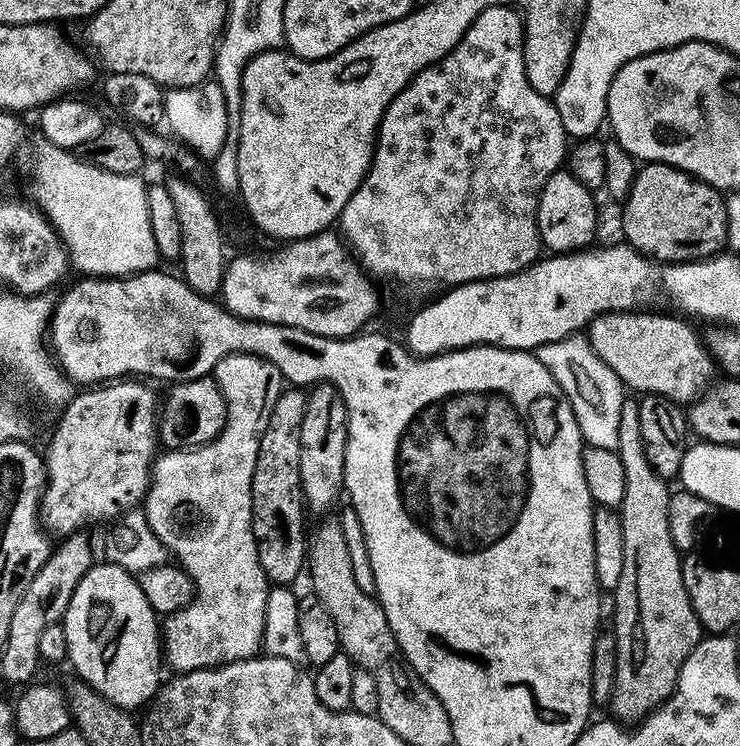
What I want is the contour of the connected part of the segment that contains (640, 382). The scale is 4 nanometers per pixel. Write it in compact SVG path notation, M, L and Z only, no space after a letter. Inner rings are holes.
M652 310L604 312L592 319L586 338L598 358L618 374L621 384L637 388L640 394L665 396L681 406L691 405L713 383L718 365L701 333L699 336L687 319L648 311Z

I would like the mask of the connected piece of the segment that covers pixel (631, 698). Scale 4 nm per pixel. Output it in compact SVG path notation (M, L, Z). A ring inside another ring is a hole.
M625 398L622 402L622 418L618 426L618 446L616 447L616 451L622 458L622 466L626 466L626 494L618 509L626 538L626 566L620 588L632 589L624 600L625 608L617 614L614 621L620 661L610 711L617 721L628 726L639 724L655 708L659 708L664 701L669 700L672 691L676 688L686 658L700 645L702 639L702 625L690 602L690 594L682 578L684 569L682 552L676 547L675 540L671 536L668 513L669 485L657 474L654 466L650 466L646 458L646 450L642 442L642 426L638 424L639 409L639 403L635 399L632 401L632 398Z

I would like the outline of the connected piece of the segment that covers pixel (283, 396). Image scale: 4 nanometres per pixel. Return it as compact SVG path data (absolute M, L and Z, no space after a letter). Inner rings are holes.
M285 389L273 401L271 418L259 440L251 478L252 529L258 546L258 562L276 586L292 586L306 568L306 497L300 485L300 426L307 408L302 391Z

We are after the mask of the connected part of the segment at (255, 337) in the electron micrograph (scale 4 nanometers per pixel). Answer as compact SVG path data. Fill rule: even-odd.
M160 271L138 272L123 278L80 278L57 301L50 321L50 348L69 381L76 383L77 380L80 386L96 386L101 382L131 377L131 372L137 372L135 375L140 378L153 376L156 380L167 382L198 380L215 373L216 363L233 352L285 360L294 371L303 370L304 360L299 356L300 330L261 320L243 320L225 308L223 303L196 292L179 275L171 276Z

